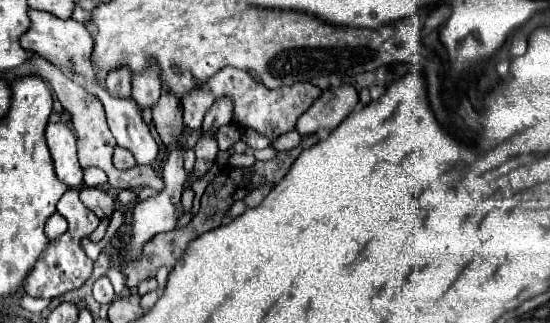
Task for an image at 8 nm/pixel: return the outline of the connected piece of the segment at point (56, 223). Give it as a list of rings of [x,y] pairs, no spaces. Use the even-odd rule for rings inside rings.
[[[55,212],[55,214],[47,220],[47,224],[45,224],[45,234],[47,234],[49,240],[59,238],[65,230],[67,230],[67,222],[65,222],[65,218],[63,218],[61,214],[57,214],[57,212]]]

